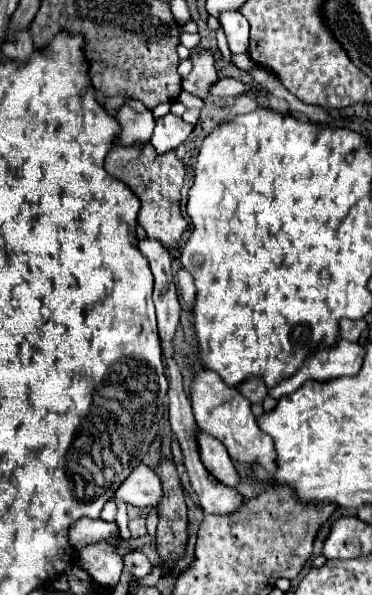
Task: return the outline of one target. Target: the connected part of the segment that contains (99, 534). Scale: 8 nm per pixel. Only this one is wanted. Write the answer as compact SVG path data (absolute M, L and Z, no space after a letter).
M82 519L70 529L70 541L76 549L82 549L86 545L96 545L100 541L106 541L118 531L120 531L118 523L108 523L102 519Z

